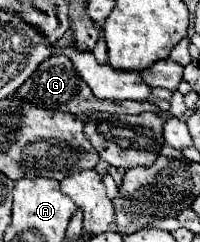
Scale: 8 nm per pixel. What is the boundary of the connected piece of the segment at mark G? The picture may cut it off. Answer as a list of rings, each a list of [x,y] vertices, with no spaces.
[[[51,56],[47,60],[43,60],[39,64],[39,68],[31,74],[31,78],[27,82],[23,82],[23,86],[17,90],[19,98],[25,98],[25,102],[33,104],[33,106],[41,106],[41,108],[49,108],[49,110],[65,110],[71,114],[79,114],[79,112],[93,112],[93,110],[101,110],[101,112],[111,112],[111,114],[141,114],[141,112],[161,112],[155,104],[149,102],[133,102],[133,100],[99,100],[93,98],[93,92],[89,90],[89,86],[85,84],[83,78],[79,78],[75,66],[69,62],[67,56]]]

